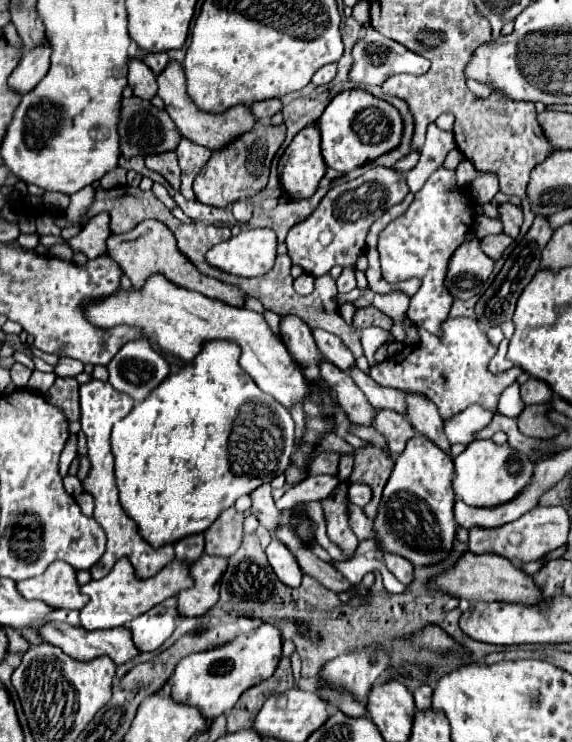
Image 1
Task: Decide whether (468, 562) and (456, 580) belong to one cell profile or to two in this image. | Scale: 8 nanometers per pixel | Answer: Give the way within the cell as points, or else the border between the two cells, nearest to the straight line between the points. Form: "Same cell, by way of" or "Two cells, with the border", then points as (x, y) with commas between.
Same cell, by way of (461, 572)

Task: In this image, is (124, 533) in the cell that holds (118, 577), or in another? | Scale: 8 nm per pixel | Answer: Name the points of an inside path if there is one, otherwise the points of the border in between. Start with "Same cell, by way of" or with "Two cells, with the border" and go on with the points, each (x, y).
Two cells, with the border (92, 579), (100, 580), (102, 577), (107, 576), (121, 558), (129, 559), (131, 566), (134, 568), (134, 575), (139, 580), (146, 579)

